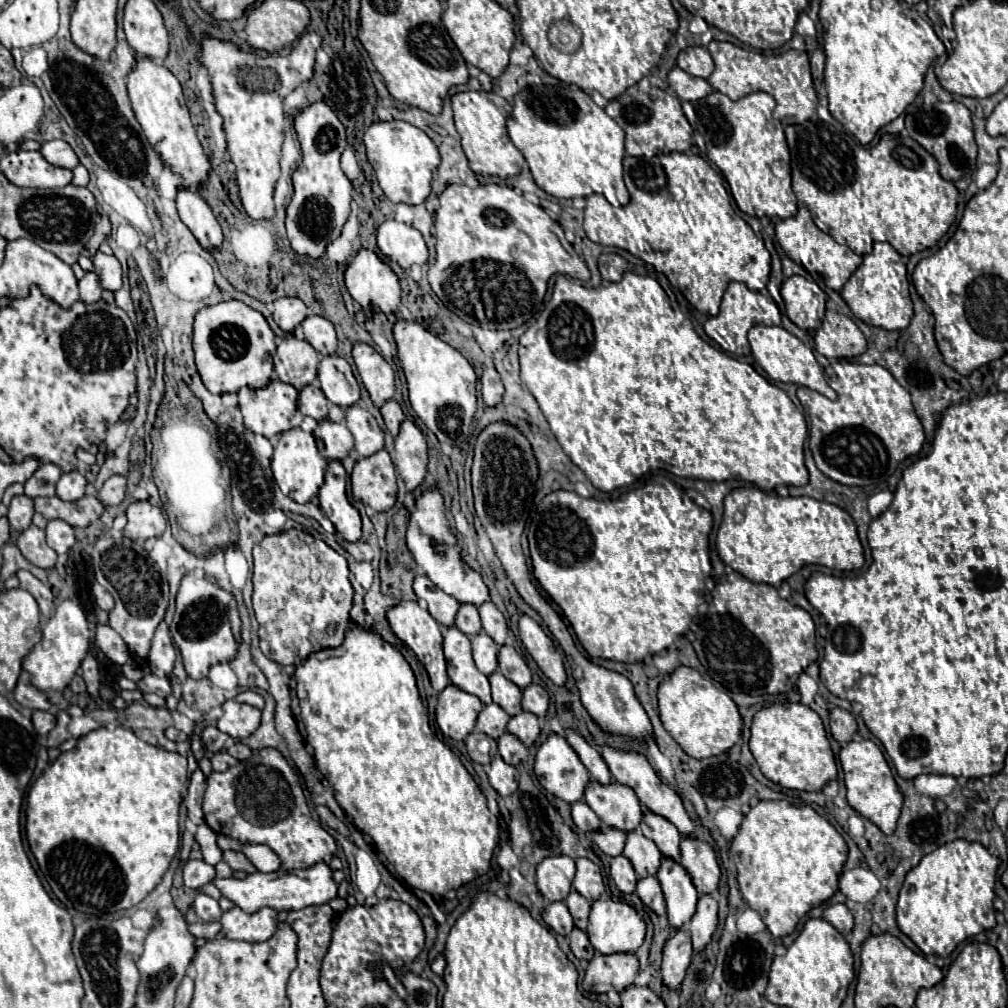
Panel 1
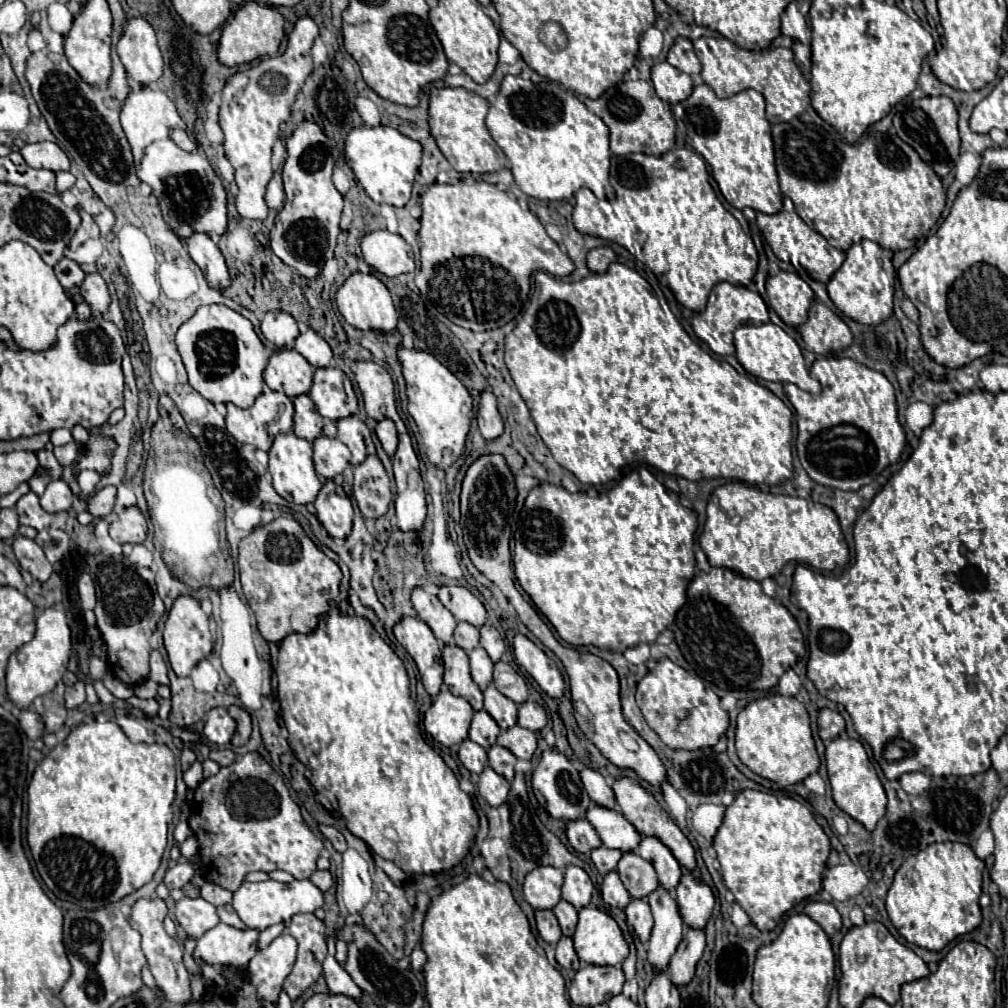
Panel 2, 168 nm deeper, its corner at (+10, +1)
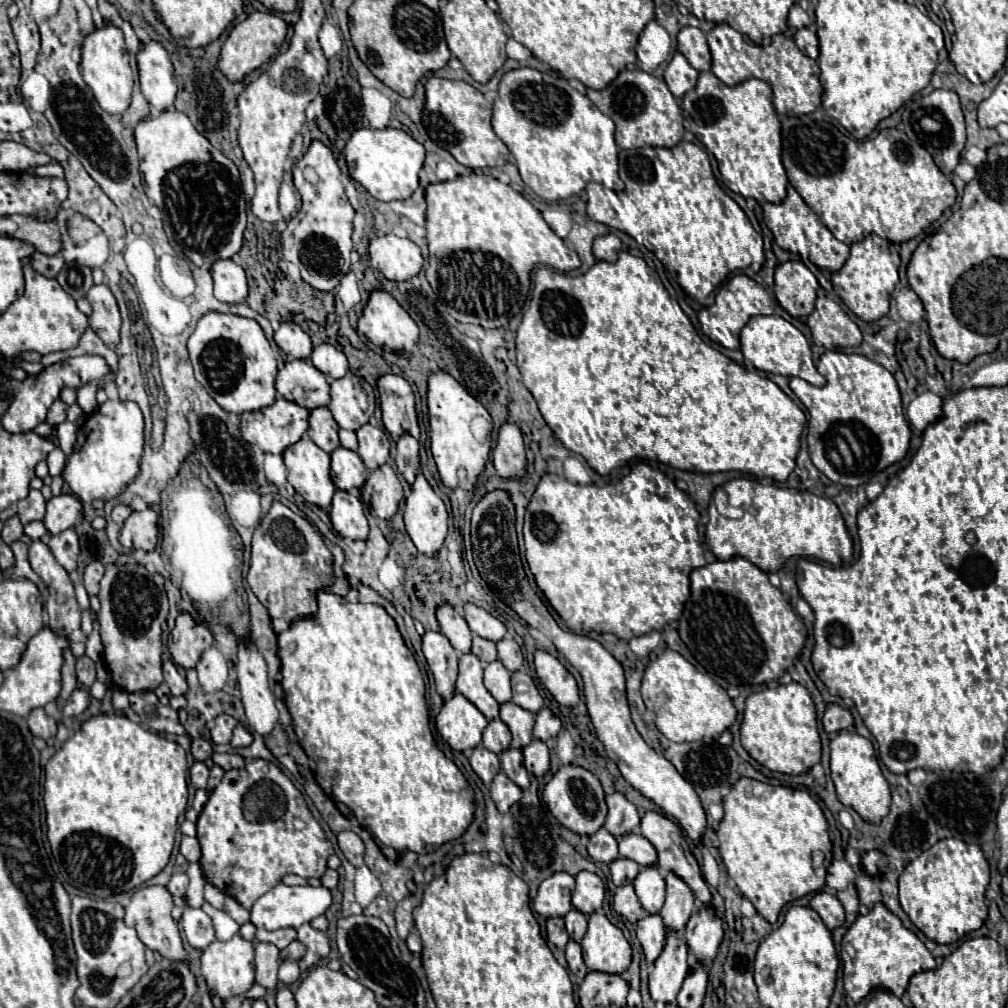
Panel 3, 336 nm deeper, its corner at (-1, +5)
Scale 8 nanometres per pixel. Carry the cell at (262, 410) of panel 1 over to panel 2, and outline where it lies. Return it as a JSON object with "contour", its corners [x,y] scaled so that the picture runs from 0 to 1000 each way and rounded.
{"contour":[[[263,385],[263,389],[245,407],[235,405],[233,401],[225,401],[225,427],[239,440],[249,440],[251,444],[265,448],[271,440],[271,435],[275,431],[289,429],[289,425],[291,425],[291,399],[283,395],[283,391],[275,391]]]}

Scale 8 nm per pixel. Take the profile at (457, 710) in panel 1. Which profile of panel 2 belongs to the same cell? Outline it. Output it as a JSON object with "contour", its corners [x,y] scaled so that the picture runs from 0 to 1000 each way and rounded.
{"contour":[[[443,683],[436,687],[428,702],[422,706],[422,724],[439,740],[457,738],[463,732],[469,702],[463,694],[449,690]]]}

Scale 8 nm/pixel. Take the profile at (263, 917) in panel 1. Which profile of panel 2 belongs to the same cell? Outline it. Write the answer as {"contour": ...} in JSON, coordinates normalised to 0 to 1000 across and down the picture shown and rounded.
{"contour":[[[219,915],[195,933],[191,950],[209,958],[239,964],[255,944],[255,929],[255,923],[241,925]]]}

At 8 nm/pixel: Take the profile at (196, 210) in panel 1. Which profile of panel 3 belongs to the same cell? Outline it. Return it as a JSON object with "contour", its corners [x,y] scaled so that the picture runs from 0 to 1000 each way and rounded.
{"contour":[[[230,256],[212,258],[210,276],[212,276],[212,292],[220,300],[232,302],[232,300],[240,300],[246,294],[244,272],[240,264],[236,264]]]}

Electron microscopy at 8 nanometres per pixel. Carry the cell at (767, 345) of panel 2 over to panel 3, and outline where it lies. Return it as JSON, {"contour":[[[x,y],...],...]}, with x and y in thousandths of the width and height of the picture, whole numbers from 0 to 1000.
{"contour":[[[766,312],[766,313],[748,313],[734,329],[734,347],[740,357],[748,361],[750,367],[764,369],[764,371],[776,371],[776,373],[792,373],[812,385],[819,381],[819,375],[810,367],[806,359],[806,347],[798,331],[780,319],[778,315]]]}

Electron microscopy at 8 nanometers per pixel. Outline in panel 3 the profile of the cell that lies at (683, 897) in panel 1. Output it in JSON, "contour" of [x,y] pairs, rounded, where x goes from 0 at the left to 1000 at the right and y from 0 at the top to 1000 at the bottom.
{"contour":[[[663,923],[657,946],[651,950],[645,964],[645,988],[649,994],[669,994],[683,966],[683,938],[677,925]]]}

